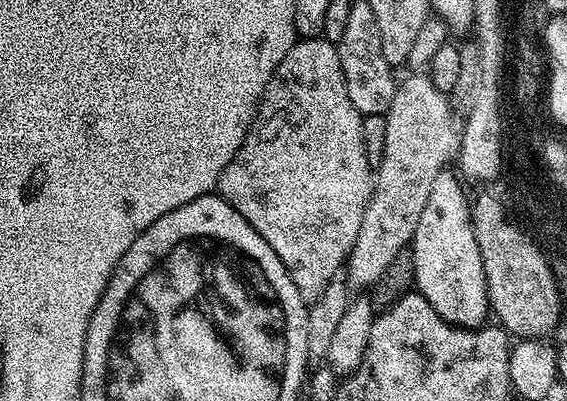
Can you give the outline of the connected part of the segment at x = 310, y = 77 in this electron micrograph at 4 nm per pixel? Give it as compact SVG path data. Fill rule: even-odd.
M323 37L295 41L288 56L284 56L284 60L280 60L278 67L272 72L262 98L258 102L258 110L254 113L254 123L244 136L244 144L240 144L236 156L232 156L232 160L224 168L216 187L222 199L232 204L232 208L236 208L236 212L240 212L240 216L244 216L244 220L248 220L248 224L252 224L252 228L256 228L256 232L260 232L260 236L268 240L272 252L280 256L280 264L284 264L288 276L292 276L292 284L296 284L302 297L307 300L317 298L319 292L345 267L346 257L350 254L352 244L356 244L356 232L360 232L360 220L364 220L364 212L368 208L370 189L374 186L374 179L370 161L364 152L362 119L363 115L359 114L356 108L352 108L352 100L348 100L348 84L344 84L344 72L340 68L337 45L327 42Z

